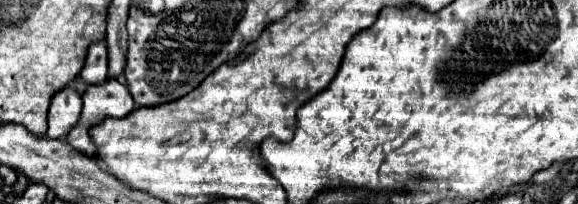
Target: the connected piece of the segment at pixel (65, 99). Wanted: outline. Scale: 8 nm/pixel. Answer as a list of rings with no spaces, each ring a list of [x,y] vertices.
[[[63,88],[57,92],[49,106],[49,138],[61,138],[67,134],[79,120],[81,114],[81,96],[73,88]]]

